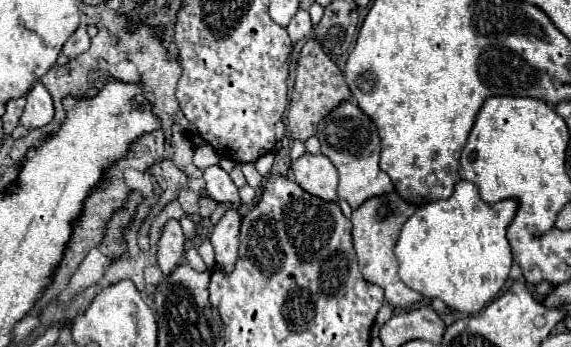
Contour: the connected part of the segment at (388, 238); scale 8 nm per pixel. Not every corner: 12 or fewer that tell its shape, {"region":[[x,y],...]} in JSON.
{"region":[[397,190],[365,200],[351,216],[367,282],[387,302],[421,300],[397,276],[393,252],[417,210]]}

